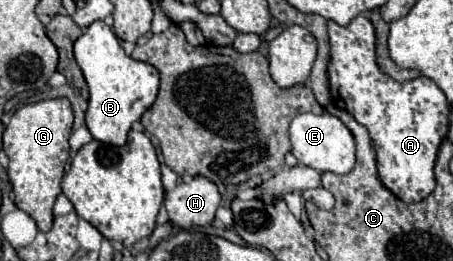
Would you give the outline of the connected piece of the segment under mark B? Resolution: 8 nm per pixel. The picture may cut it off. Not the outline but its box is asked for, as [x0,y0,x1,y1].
[74,21,158,145]

